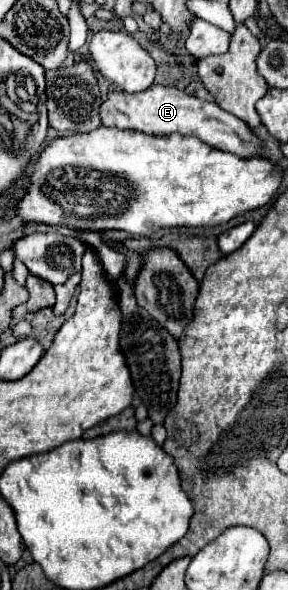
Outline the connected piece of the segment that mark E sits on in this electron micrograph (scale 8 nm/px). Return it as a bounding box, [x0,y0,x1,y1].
[100,85,264,157]

